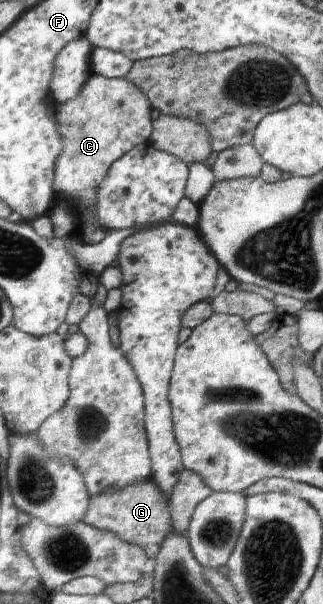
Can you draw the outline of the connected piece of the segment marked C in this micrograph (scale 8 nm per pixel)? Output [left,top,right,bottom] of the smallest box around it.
[53,74,153,244]

